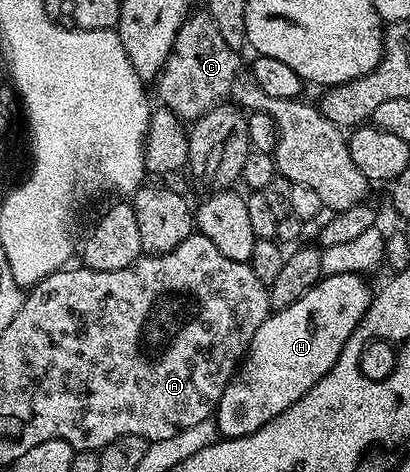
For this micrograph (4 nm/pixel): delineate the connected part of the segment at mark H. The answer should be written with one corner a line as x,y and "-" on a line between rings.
352,272
351,274
335,274
334,276
322,275
317,284
299,302
291,302
291,306
270,311
269,317
255,330
255,338
251,338
247,355
240,361
239,367
223,390
221,401
217,404
215,419
217,431
224,439
243,438
255,434
271,418
283,414
287,406
299,402
319,378
323,378
335,366
347,338
359,326
365,311
369,309
371,288
365,285
364,275

